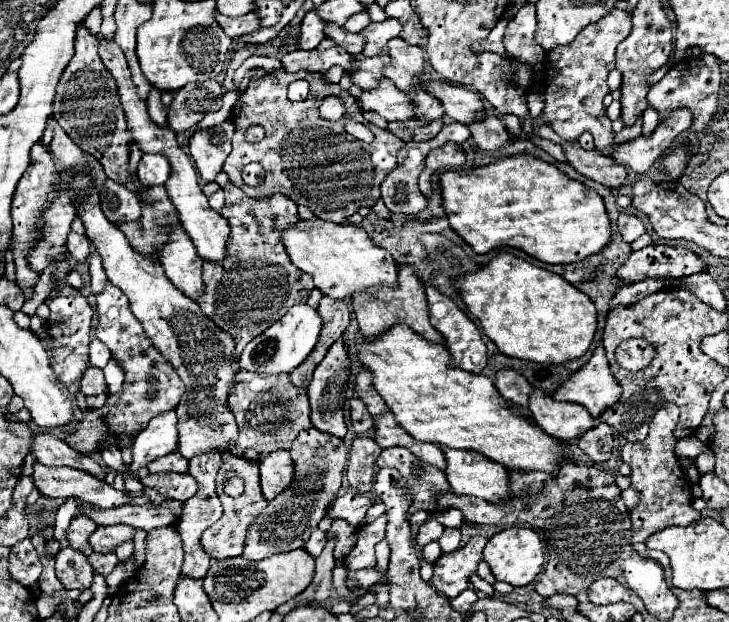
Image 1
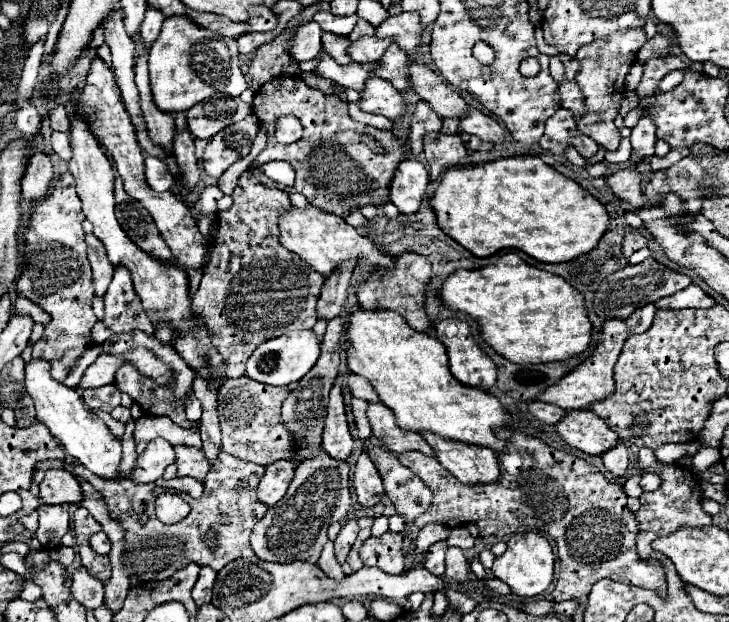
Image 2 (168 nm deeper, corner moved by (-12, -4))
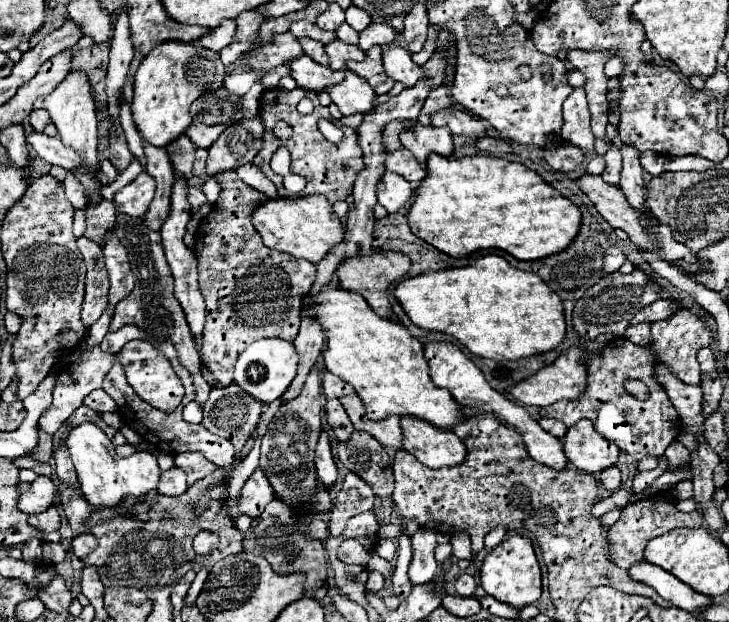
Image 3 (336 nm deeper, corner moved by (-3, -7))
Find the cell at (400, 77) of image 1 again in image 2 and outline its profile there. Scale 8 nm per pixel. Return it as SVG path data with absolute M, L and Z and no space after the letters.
M390 44L384 56L378 60L374 74L388 80L396 90L404 92L408 88L408 80L404 76L404 68L408 64L408 56L398 48L398 44Z

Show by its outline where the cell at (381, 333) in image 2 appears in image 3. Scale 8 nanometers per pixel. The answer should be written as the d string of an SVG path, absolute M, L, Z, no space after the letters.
M329 285L321 289L315 299L305 297L305 305L311 305L311 315L319 319L327 331L323 345L325 367L355 387L357 395L365 403L369 419L379 421L387 415L417 417L447 431L453 431L457 423L465 421L453 395L447 389L435 387L429 377L423 345L409 335L405 325L381 319L359 293L343 291L341 287Z

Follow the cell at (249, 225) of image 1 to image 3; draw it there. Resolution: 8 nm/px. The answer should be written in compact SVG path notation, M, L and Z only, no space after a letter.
M235 171L217 173L215 179L221 183L221 195L213 205L213 211L201 219L195 231L195 257L199 261L199 289L205 297L207 305L207 321L203 327L203 343L201 343L201 359L207 371L211 371L213 379L219 385L233 383L233 367L241 351L247 349L255 339L263 337L279 337L285 341L293 341L299 323L301 323L301 307L307 297L313 281L315 281L315 265L295 259L291 255L283 255L279 251L271 251L259 239L251 223L251 215L261 201L265 201L265 193L249 187L243 179L237 177Z

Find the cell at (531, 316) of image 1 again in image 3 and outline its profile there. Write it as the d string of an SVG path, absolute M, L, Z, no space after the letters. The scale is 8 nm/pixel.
M495 253L483 255L467 267L429 271L405 279L393 293L415 325L445 331L479 357L515 361L553 351L565 341L567 325L559 295L539 275L511 267Z

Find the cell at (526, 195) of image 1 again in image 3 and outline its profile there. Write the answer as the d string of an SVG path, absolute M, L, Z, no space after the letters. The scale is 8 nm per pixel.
M435 153L427 159L427 177L417 187L417 197L407 217L415 235L451 257L467 257L481 249L503 249L521 261L535 261L565 251L575 241L575 235L579 235L579 223L583 223L579 207L523 163L491 155L455 159Z

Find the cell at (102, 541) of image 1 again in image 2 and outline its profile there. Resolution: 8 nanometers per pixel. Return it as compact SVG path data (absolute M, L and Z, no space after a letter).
M104 532L92 534L92 536L90 536L90 546L92 546L92 550L98 552L98 554L108 554L108 552L110 552L110 540L108 540L108 536L106 536Z

